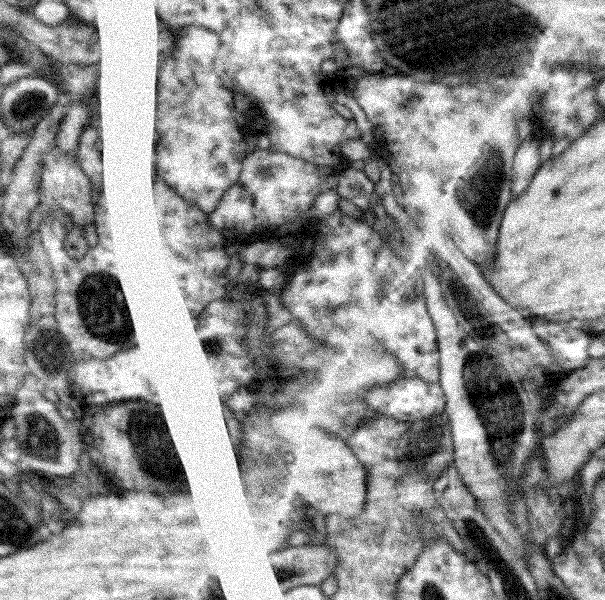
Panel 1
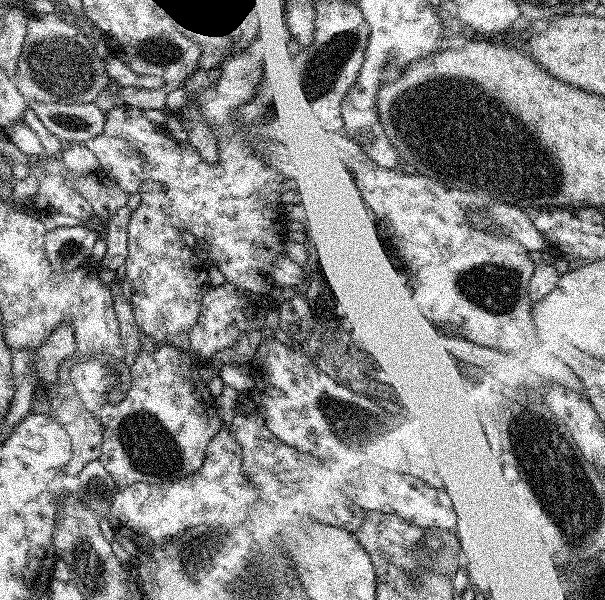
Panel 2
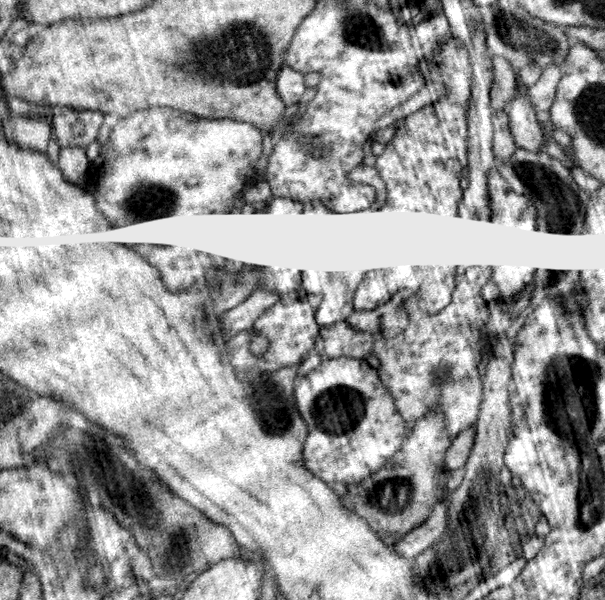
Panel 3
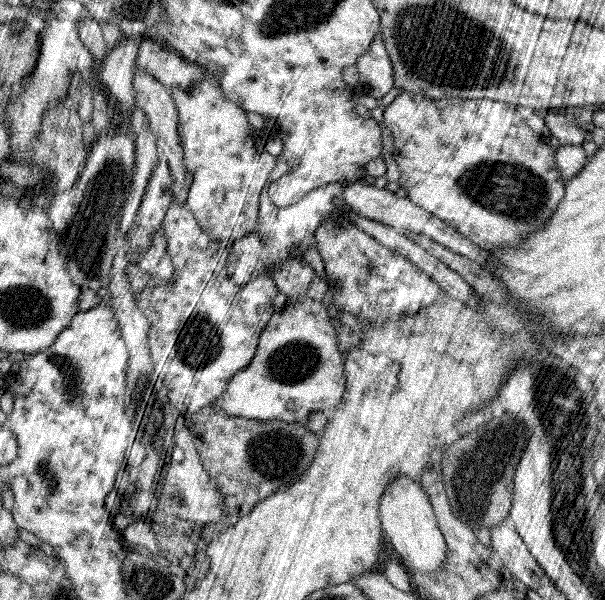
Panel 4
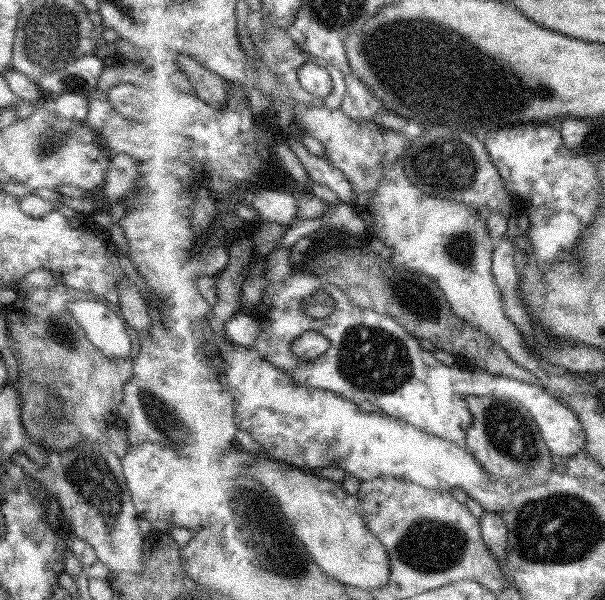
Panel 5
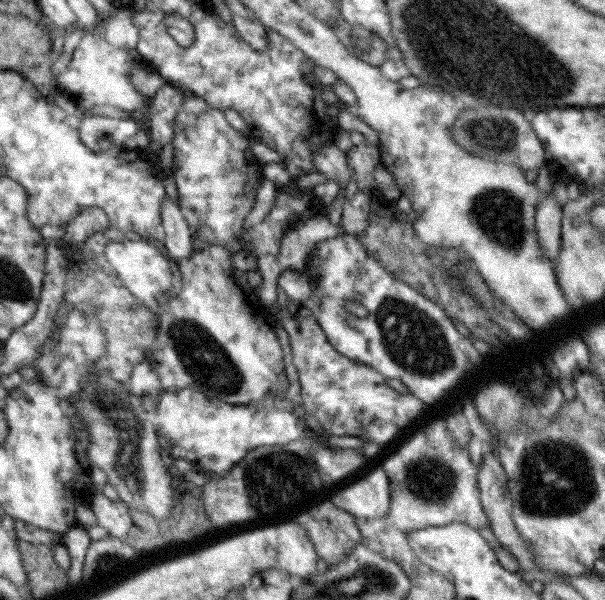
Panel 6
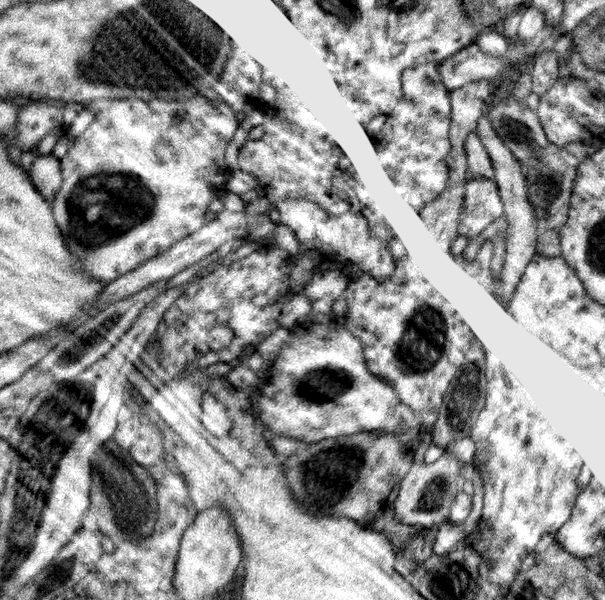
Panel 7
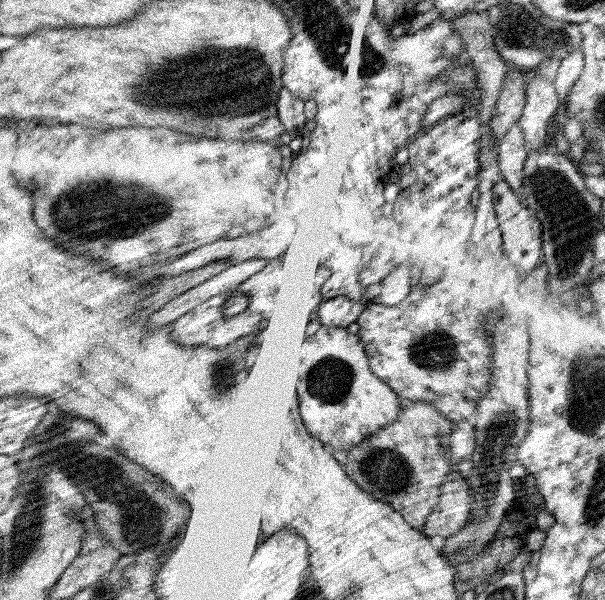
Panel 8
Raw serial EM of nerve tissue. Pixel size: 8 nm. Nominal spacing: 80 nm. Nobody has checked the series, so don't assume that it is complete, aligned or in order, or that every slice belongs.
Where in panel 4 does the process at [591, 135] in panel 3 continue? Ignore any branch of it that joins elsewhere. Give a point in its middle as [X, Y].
[62, 51]

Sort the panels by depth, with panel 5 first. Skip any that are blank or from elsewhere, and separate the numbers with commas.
5, 6, 2, 1, 7, 4, 8, 3

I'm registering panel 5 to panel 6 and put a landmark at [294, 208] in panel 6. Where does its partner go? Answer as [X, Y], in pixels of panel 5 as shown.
[244, 261]

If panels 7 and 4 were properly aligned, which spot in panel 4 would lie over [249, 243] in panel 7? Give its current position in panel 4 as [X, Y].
[361, 216]

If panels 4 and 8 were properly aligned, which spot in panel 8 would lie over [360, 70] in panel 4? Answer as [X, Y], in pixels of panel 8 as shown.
[300, 111]

